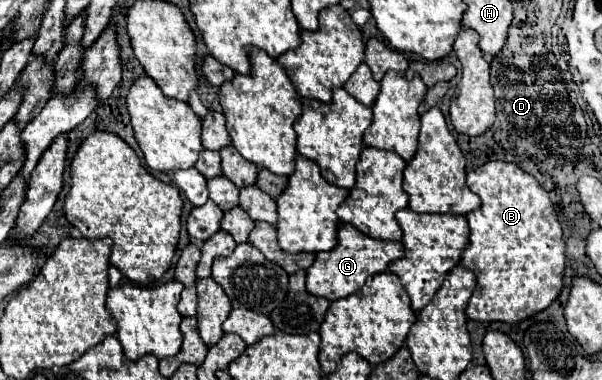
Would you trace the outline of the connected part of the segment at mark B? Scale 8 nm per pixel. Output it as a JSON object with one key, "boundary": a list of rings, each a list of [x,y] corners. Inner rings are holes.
{"boundary":[[[489,161],[467,173],[467,185],[481,197],[481,207],[467,215],[471,235],[463,267],[477,273],[477,289],[467,317],[473,321],[523,321],[547,309],[563,289],[565,243],[557,211],[537,179],[515,163]]]}

